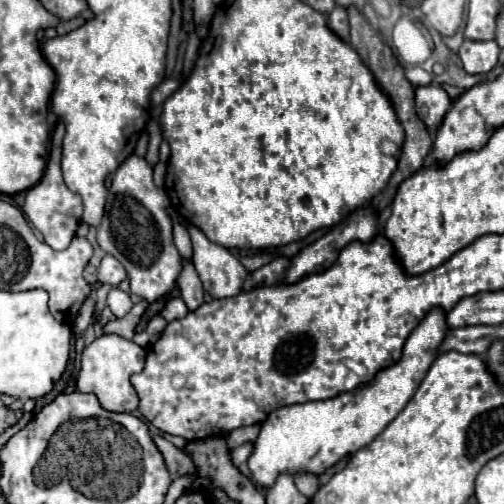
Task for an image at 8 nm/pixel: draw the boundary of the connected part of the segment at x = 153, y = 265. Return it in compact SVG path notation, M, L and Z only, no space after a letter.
M133 154L113 176L113 186L105 204L105 220L97 228L99 246L125 266L131 280L131 292L147 302L155 302L173 290L181 272L181 256L173 244L173 224L165 210L167 206L169 198L155 186L151 166L145 158Z

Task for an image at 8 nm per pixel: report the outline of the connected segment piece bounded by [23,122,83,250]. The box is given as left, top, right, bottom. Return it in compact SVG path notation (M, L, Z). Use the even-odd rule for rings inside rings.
M59 122L55 126L53 132L53 140L51 140L51 154L49 154L49 162L47 162L47 170L45 176L27 190L25 194L25 204L23 204L23 212L27 214L27 218L31 220L31 224L43 234L45 242L53 248L53 250L65 250L69 246L69 242L75 238L77 226L83 218L83 202L81 196L71 192L61 176L61 142L65 136L65 124Z

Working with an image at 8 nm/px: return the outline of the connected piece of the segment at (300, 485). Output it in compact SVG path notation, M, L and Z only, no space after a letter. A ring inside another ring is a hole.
M297 474L295 476L295 486L301 494L305 494L305 498L311 498L319 490L319 482L313 474Z

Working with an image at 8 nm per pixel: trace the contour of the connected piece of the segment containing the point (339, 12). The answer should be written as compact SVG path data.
M335 6L329 14L329 28L341 36L345 42L349 40L349 20L347 20L347 10L343 6Z

